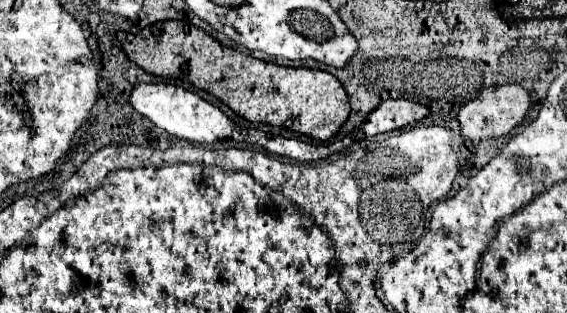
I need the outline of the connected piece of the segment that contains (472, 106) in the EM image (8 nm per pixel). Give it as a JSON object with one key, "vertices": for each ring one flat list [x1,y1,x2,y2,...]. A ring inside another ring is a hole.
{"vertices":[[501,85,493,89,485,89,479,97,465,103,457,115,461,123,461,135,469,141,481,141,491,137,505,137,517,125,521,125,531,109,531,93,521,85]]}

